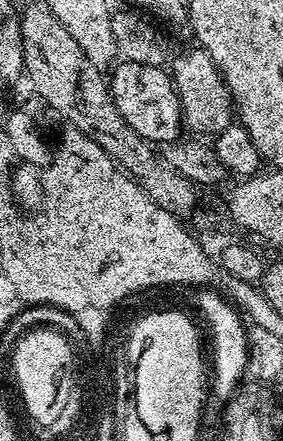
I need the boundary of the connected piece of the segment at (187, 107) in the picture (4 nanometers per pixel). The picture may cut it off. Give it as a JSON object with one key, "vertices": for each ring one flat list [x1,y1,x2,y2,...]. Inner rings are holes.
{"vertices":[[198,44,193,45,193,50,184,50,180,55,173,57,170,62,172,82,176,86,176,94,180,97,180,112,182,122,188,126,193,135,215,136,233,125,234,107,232,96,228,93,228,86,220,69,212,63,212,57]]}

